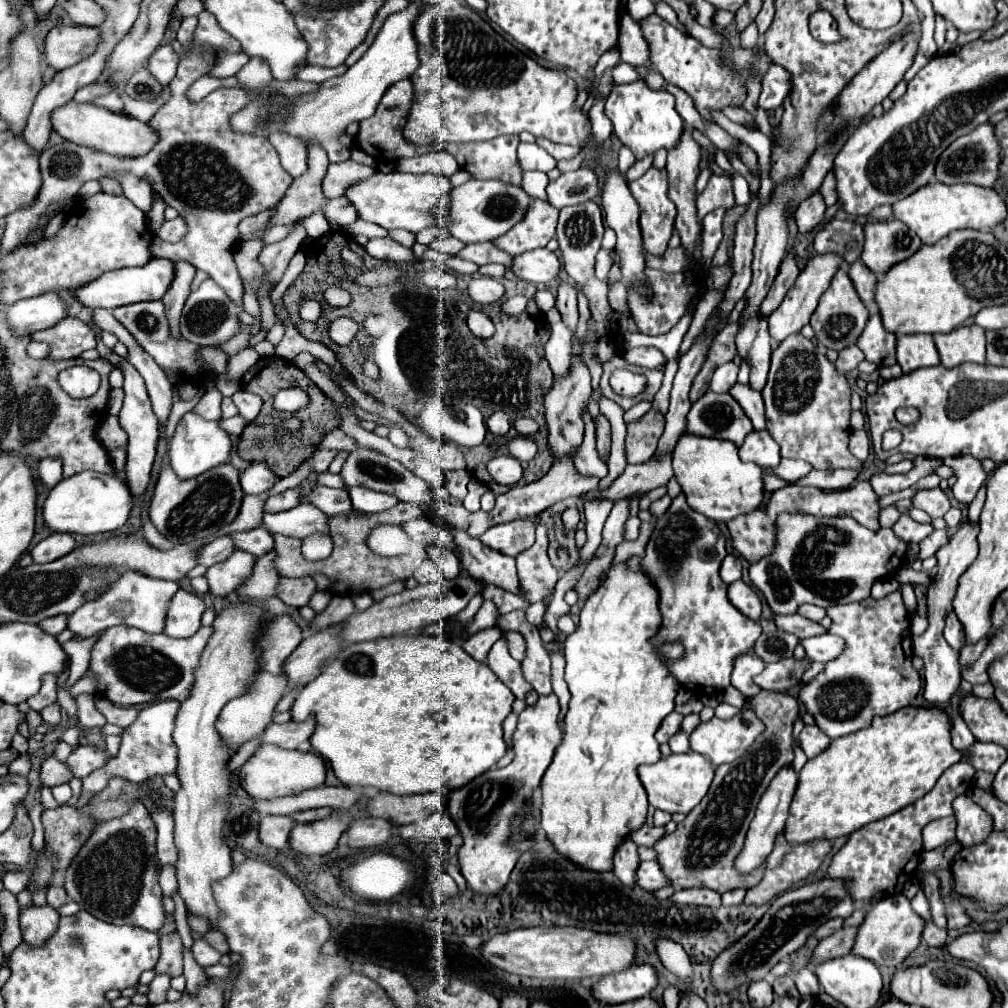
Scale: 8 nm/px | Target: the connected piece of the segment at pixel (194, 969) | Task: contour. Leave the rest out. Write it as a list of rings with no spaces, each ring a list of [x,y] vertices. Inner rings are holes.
[[[184,948],[182,952],[182,958],[184,958],[184,978],[186,978],[186,992],[188,994],[194,994],[208,978],[204,976],[204,968],[196,964],[192,952],[188,948]]]

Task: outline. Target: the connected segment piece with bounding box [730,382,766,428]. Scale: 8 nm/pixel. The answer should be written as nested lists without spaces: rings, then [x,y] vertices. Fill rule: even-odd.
[[[736,382],[734,388],[730,388],[732,398],[744,408],[746,416],[752,420],[754,428],[766,428],[766,420],[764,420],[764,402],[762,402],[762,394],[752,390],[746,384]]]

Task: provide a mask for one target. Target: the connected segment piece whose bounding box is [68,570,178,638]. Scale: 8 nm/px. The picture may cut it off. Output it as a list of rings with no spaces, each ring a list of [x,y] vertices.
[[[124,572],[102,596],[102,600],[86,602],[82,604],[74,614],[68,616],[68,630],[82,634],[84,638],[94,636],[96,632],[102,632],[106,628],[112,628],[116,624],[128,624],[134,628],[140,628],[144,632],[162,632],[166,608],[170,598],[176,594],[178,582],[170,580],[158,580],[152,576],[146,576],[142,572]]]

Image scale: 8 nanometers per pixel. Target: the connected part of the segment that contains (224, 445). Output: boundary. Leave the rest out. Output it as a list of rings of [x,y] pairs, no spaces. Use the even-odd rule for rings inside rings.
[[[188,412],[182,416],[182,420],[176,426],[176,432],[168,444],[168,454],[170,454],[170,464],[174,468],[174,472],[178,474],[178,478],[188,480],[192,476],[198,476],[218,464],[228,462],[232,450],[232,442],[230,436],[220,428],[218,422],[210,422],[204,420],[202,416],[198,416],[196,412]]]

